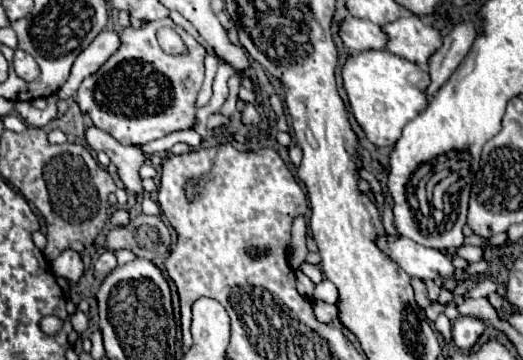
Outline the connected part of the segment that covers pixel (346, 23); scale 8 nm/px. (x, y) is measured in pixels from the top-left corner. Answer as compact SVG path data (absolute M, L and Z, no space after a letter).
M345 17L341 21L339 37L351 53L361 53L367 49L385 49L387 43L387 37L383 35L379 25L357 17Z

